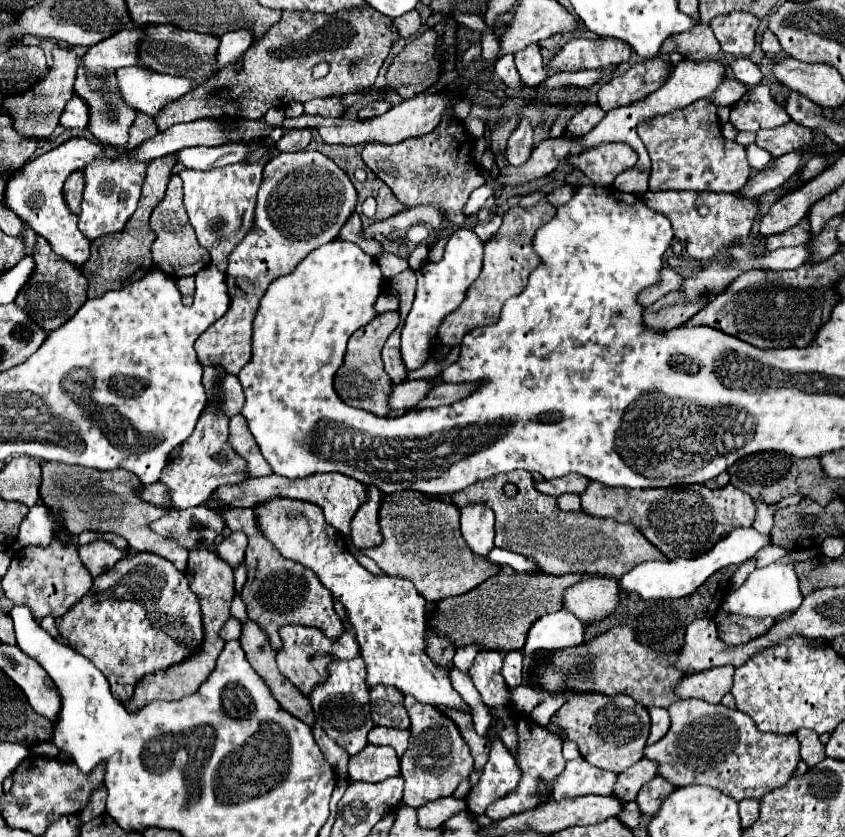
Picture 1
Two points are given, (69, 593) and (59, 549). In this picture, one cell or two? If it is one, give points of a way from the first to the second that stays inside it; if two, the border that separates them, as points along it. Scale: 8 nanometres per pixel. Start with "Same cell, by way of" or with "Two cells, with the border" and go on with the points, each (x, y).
Same cell, by way of (77, 563)

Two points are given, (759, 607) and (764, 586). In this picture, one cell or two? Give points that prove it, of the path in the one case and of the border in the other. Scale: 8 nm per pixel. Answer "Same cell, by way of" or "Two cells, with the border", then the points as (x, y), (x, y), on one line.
Same cell, by way of (759, 596)

